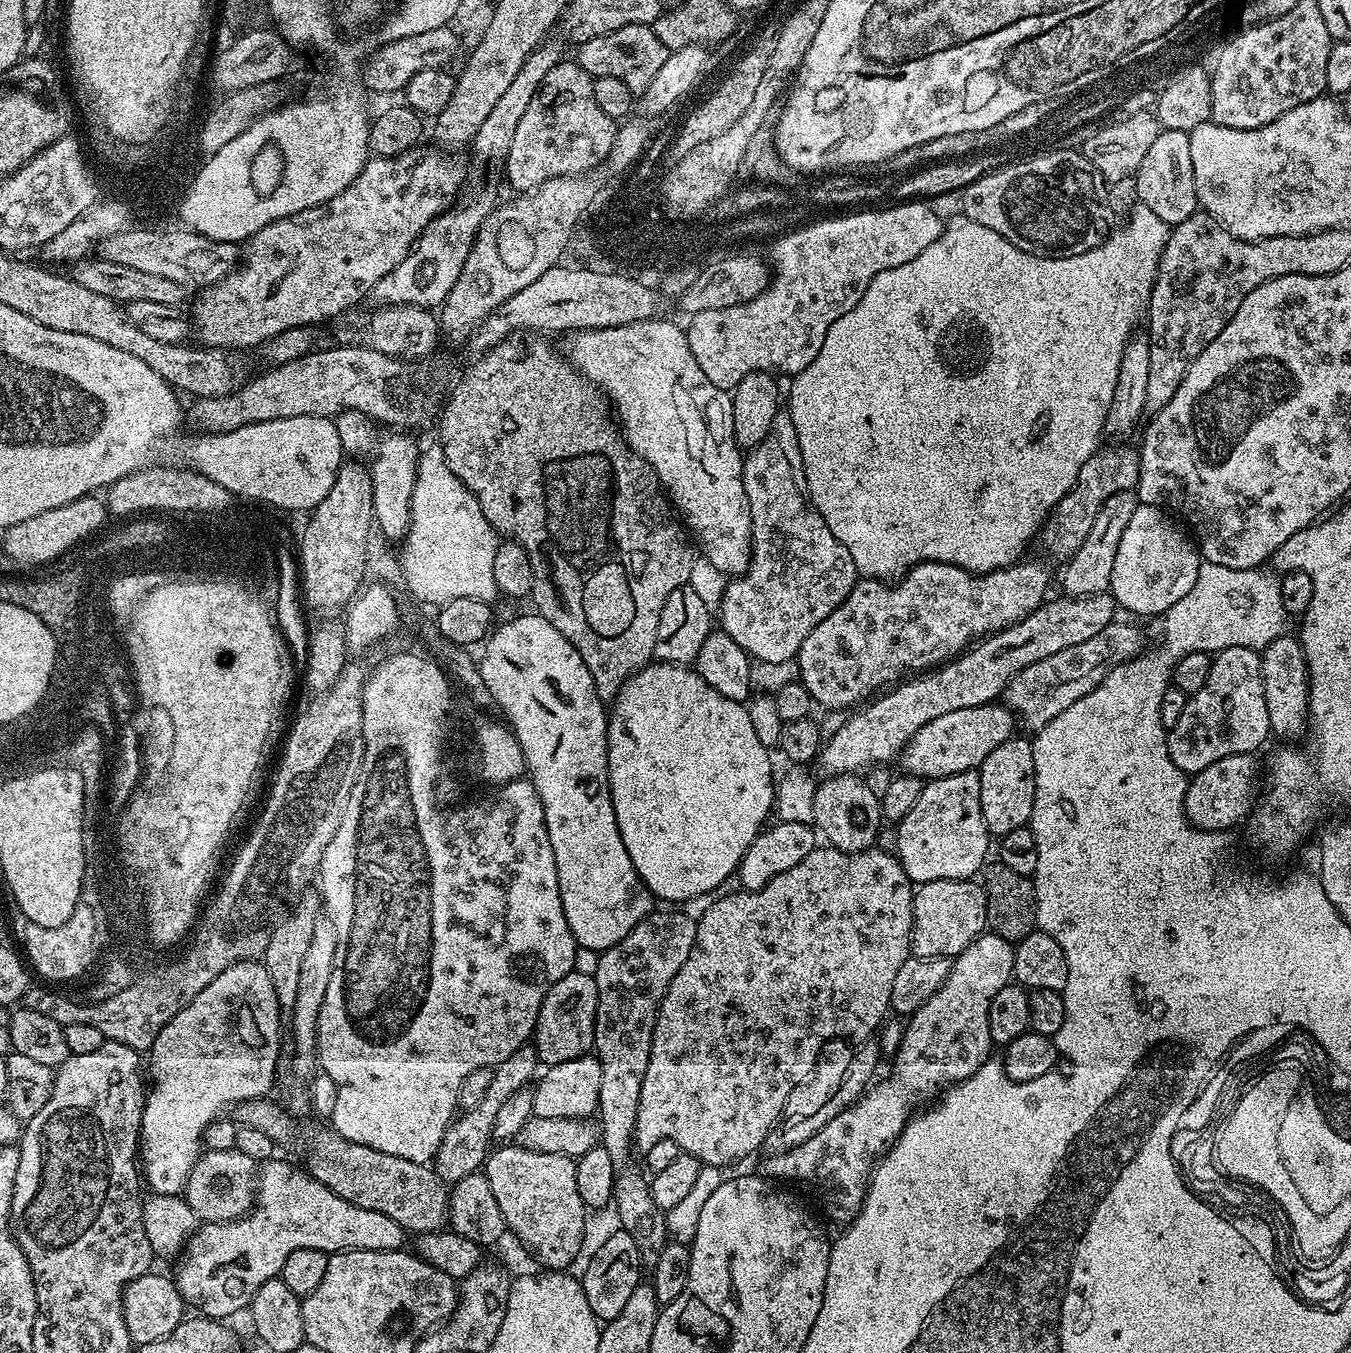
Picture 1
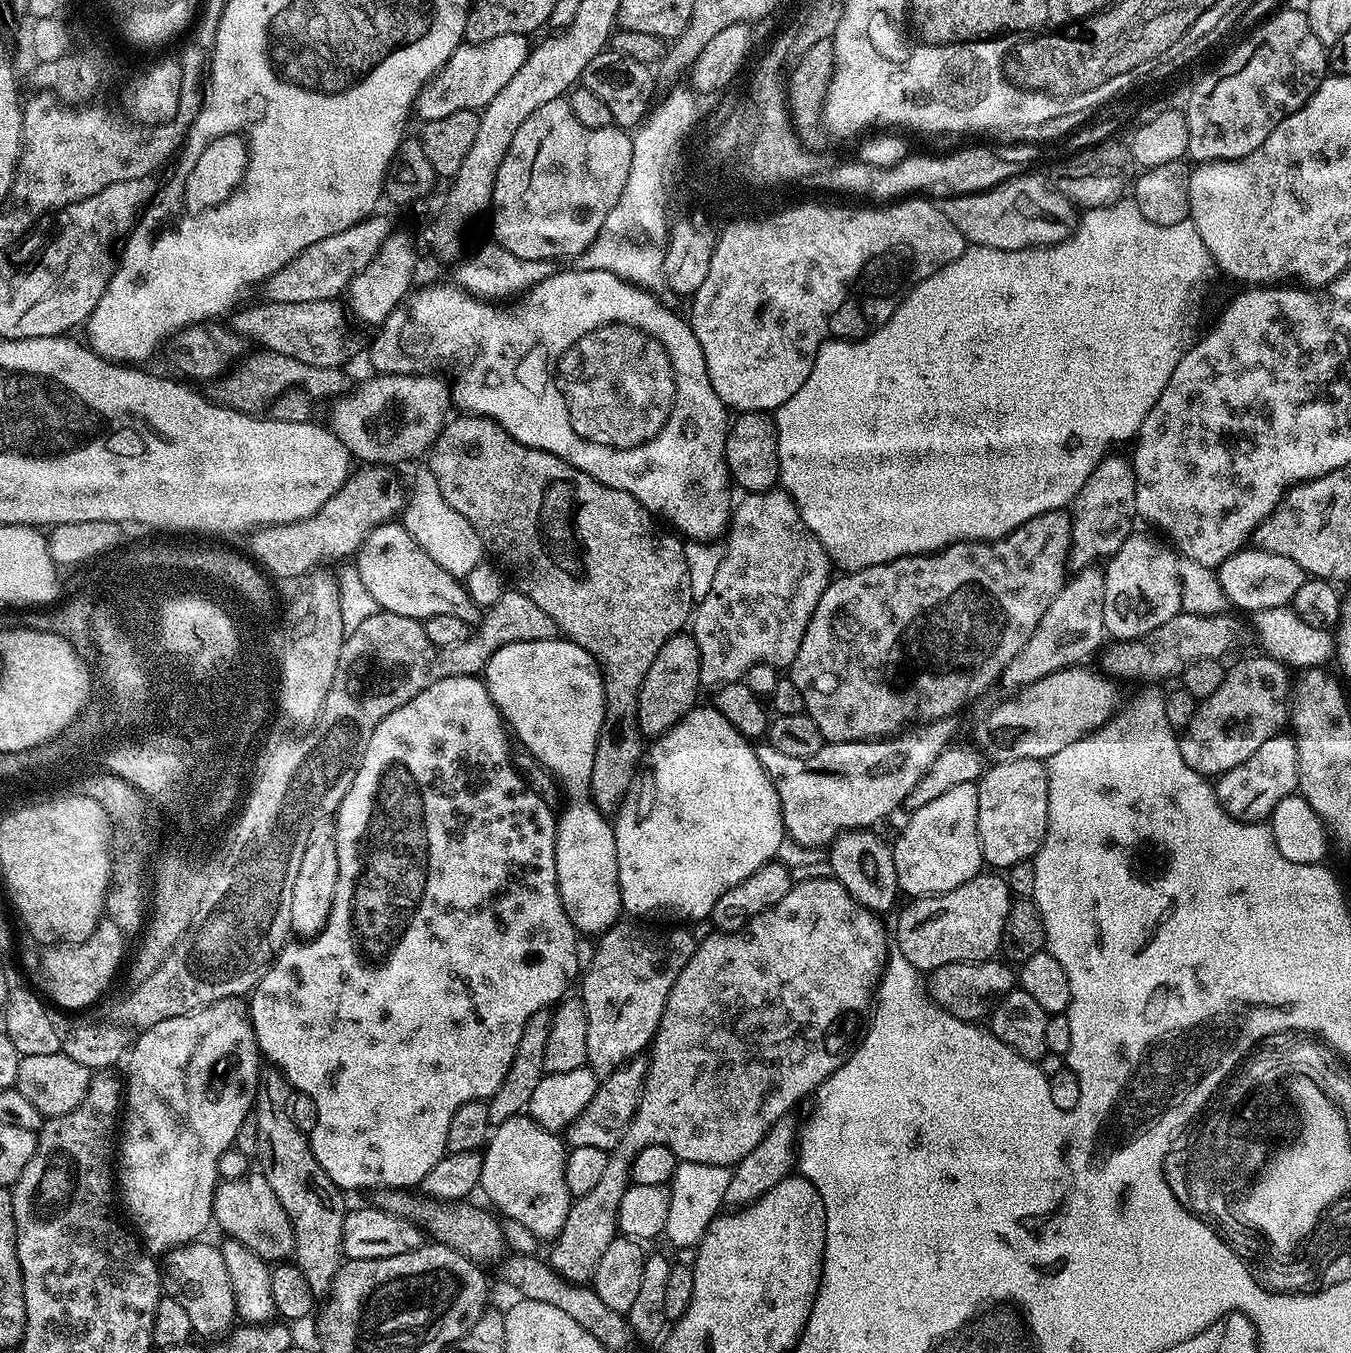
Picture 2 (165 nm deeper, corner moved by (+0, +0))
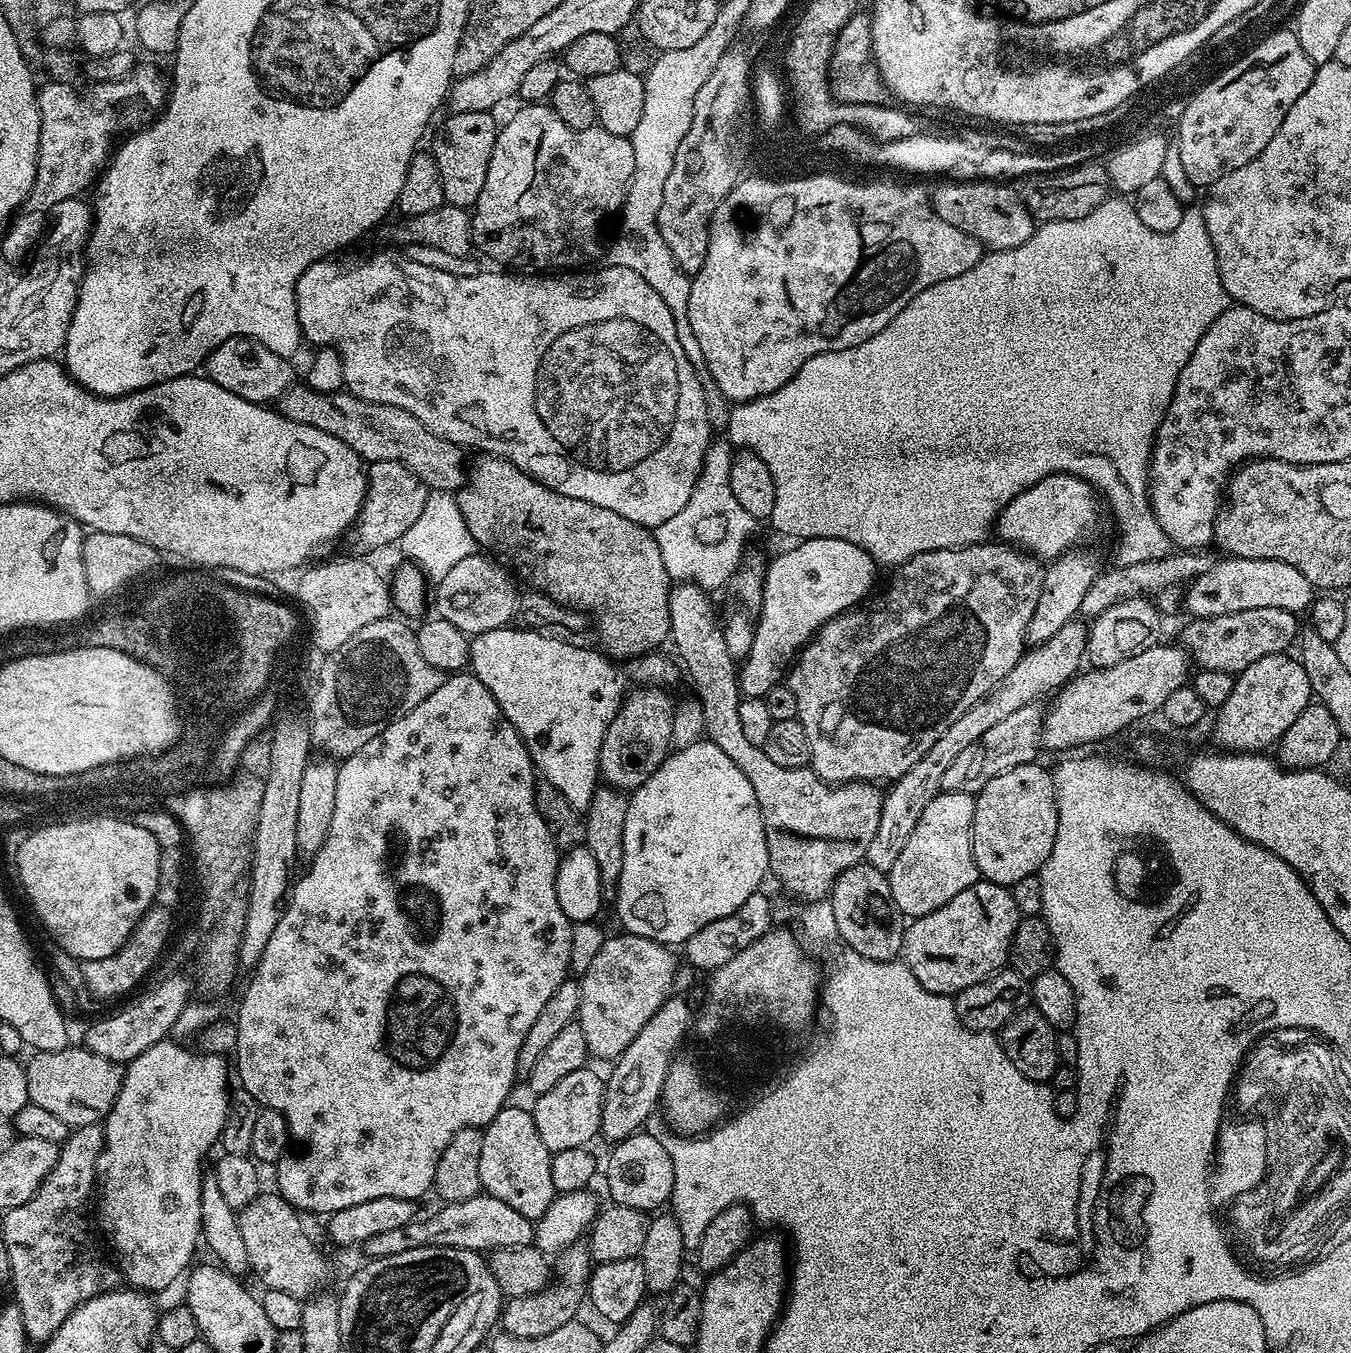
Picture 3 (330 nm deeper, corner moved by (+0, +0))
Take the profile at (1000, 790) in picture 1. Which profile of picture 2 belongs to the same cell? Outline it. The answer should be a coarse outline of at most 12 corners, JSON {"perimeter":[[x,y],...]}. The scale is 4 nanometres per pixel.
{"perimeter":[[1045,761],[993,763],[976,789],[983,863],[1032,860],[1046,838]]}

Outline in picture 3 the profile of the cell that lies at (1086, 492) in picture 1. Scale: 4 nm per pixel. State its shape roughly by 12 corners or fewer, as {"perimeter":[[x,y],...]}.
{"perimeter":[[930,550],[786,683],[827,784],[897,780],[1026,651],[1037,557]]}

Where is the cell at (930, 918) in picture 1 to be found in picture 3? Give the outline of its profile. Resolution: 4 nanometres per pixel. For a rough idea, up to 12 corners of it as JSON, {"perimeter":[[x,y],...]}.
{"perimeter":[[977,879],[904,929],[903,963],[955,997],[1001,971],[1022,917]]}

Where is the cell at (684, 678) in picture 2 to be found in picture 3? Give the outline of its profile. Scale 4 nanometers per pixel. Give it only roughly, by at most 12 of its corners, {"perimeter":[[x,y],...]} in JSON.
{"perimeter":[[625,695],[599,775],[631,794],[670,754],[674,700]]}

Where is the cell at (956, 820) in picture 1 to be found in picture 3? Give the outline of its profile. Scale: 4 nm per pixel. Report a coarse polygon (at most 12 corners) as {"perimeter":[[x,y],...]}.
{"perimeter":[[941,792],[886,873],[904,918],[978,879],[973,794]]}

